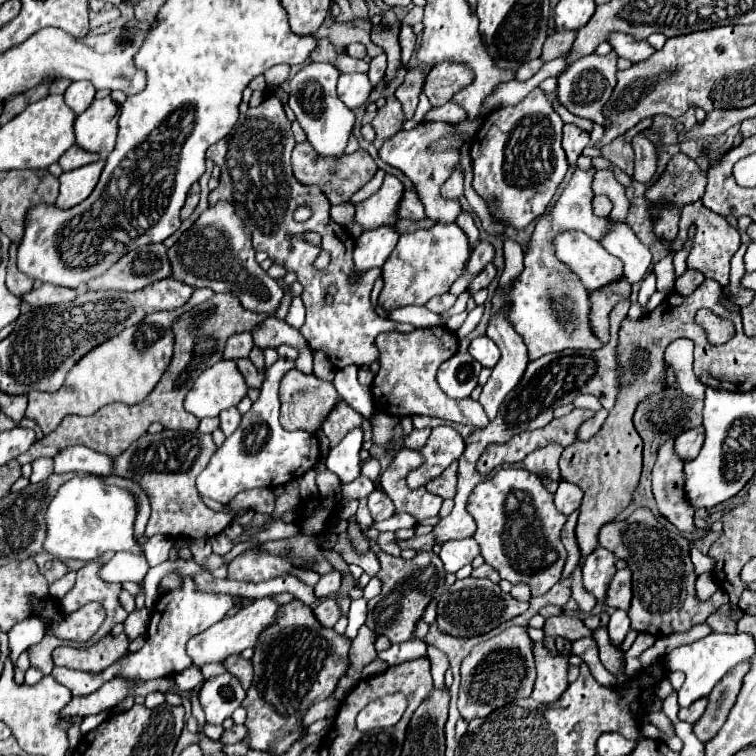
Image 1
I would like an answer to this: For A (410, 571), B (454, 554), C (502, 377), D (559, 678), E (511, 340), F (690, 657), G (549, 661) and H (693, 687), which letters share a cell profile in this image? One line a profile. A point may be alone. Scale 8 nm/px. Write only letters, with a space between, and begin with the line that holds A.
A
B
C E
D G
F H

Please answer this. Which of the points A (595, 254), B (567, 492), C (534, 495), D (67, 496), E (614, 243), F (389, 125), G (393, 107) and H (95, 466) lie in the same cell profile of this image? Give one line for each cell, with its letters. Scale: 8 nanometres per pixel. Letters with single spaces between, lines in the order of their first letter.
A
B
C
D
E
F G
H

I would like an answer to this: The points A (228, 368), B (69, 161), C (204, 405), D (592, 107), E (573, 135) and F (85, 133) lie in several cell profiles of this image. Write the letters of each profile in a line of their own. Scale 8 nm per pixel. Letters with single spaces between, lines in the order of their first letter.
A C
B
D
E
F

